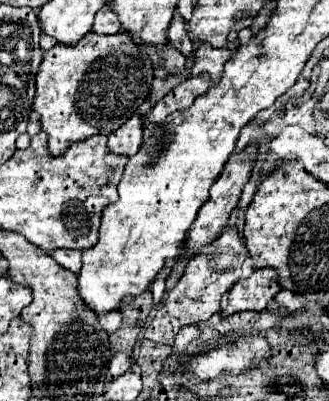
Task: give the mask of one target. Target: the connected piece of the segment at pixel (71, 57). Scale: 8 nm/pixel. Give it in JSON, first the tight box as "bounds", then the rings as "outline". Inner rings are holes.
{"bounds":[33,32,153,156],"outline":[[[89,32],[73,46],[53,46],[45,52],[45,58],[37,72],[37,94],[33,102],[33,110],[41,114],[41,128],[49,134],[49,154],[61,156],[71,144],[81,142],[83,138],[103,134],[109,136],[119,126],[123,126],[135,110],[147,100],[153,82],[153,64],[141,52],[141,48],[129,38],[129,34],[101,36]]]}

